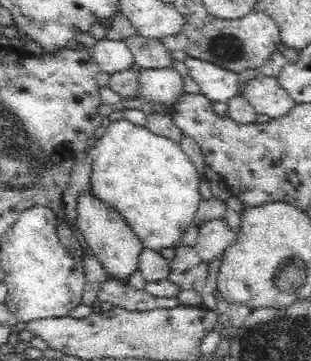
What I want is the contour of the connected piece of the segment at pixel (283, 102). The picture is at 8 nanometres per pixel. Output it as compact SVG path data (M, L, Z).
M263 73L243 84L241 95L249 101L255 114L265 114L273 120L287 114L294 105L289 95L277 84L277 79Z

